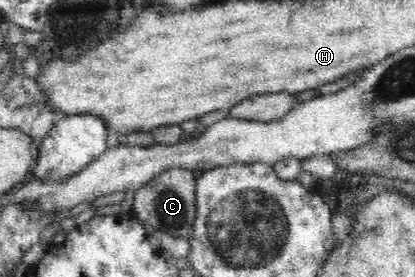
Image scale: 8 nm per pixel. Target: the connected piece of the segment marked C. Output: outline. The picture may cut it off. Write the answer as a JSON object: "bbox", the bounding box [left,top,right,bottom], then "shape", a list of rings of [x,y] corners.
{"bbox":[132,166,196,238],"shape":[[[172,166],[151,178],[133,194],[135,204],[132,212],[141,220],[149,222],[154,230],[190,238],[194,223],[196,179],[188,168]]]}

